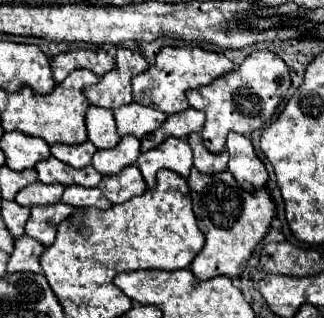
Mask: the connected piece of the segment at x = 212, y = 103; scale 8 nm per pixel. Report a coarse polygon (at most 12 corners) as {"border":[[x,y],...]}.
{"border":[[252,52],[188,90],[200,134],[218,154],[228,132],[268,126],[288,88],[284,60]]}

